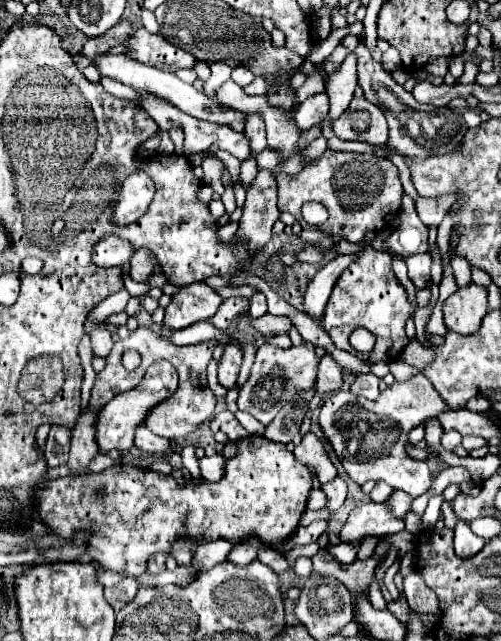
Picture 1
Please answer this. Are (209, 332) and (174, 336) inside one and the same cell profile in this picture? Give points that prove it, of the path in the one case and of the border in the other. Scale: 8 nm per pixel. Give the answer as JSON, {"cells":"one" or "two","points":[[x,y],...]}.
{"cells":"one","points":[[191,335]]}

